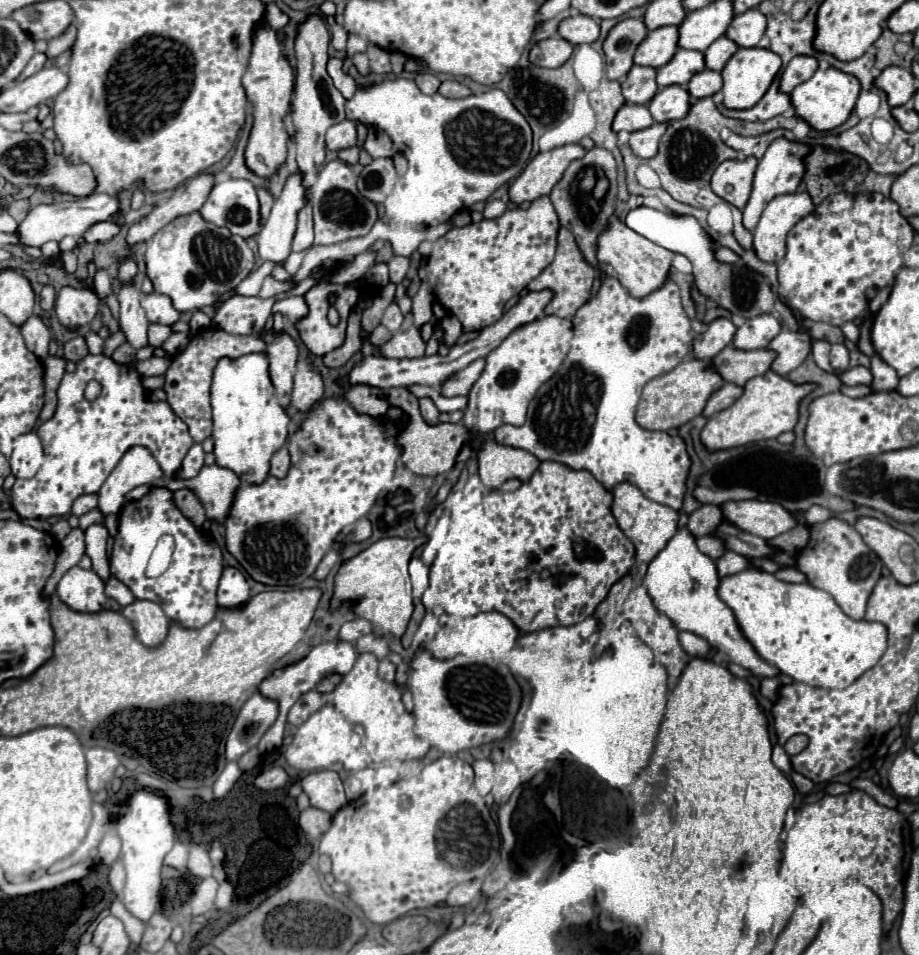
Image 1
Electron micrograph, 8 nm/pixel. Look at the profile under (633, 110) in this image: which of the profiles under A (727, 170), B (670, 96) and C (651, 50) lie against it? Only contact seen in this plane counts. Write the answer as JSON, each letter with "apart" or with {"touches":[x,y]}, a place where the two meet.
{"A":"apart","B":{"touches":[650,113]},"C":"apart"}

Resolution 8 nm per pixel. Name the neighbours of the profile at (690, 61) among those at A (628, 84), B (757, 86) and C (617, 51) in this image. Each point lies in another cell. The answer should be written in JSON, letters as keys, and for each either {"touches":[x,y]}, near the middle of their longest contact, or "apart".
{"A":{"touches":[655,79]},"B":"apart","C":"apart"}

